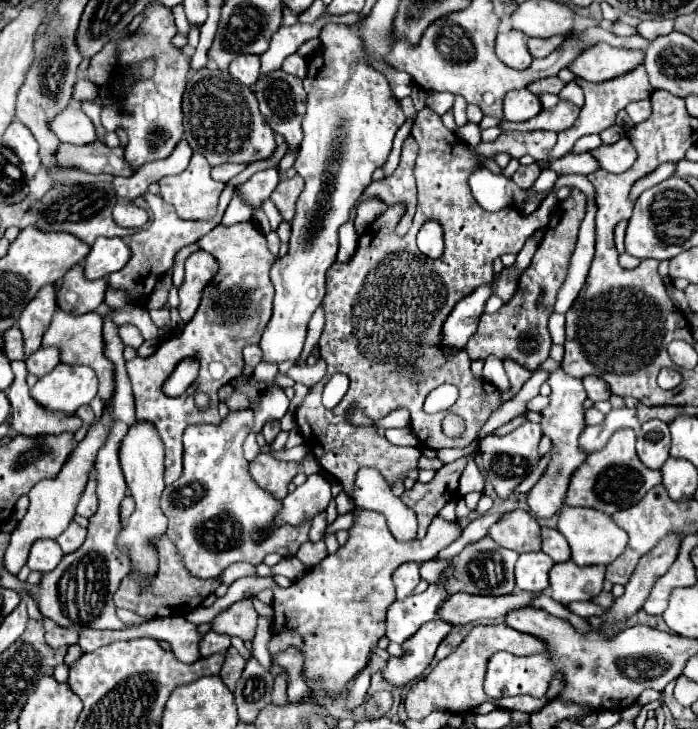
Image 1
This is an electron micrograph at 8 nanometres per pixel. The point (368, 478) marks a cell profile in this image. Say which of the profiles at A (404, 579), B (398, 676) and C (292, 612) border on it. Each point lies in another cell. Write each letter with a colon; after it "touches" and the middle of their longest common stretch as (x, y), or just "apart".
A: apart
B: apart
C: touches (385, 523)

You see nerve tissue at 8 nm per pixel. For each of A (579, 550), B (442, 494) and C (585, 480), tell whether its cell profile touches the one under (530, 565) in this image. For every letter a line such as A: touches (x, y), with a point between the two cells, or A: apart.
A: apart
B: apart
C: apart

